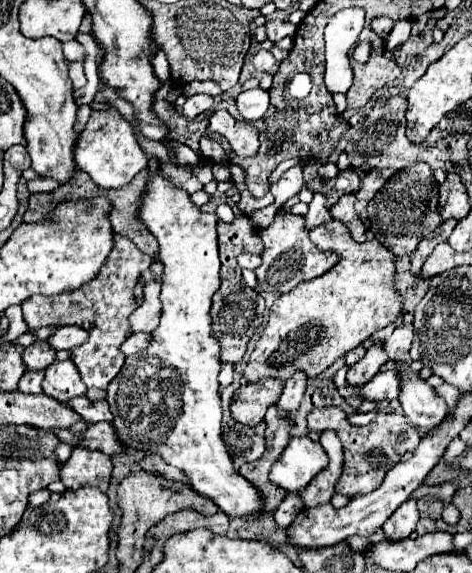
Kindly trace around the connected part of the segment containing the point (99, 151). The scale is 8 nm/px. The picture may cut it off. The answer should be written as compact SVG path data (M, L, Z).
M106 109L106 111L92 111L84 131L76 139L76 153L74 161L76 167L86 171L90 179L104 187L104 189L118 189L134 179L136 173L140 173L148 165L148 157L140 143L136 141L132 125L120 115L118 109Z

